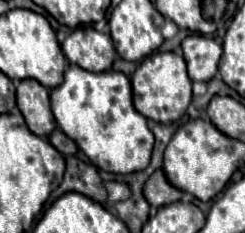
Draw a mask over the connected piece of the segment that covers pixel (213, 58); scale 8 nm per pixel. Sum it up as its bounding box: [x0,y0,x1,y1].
[181,34,222,80]

